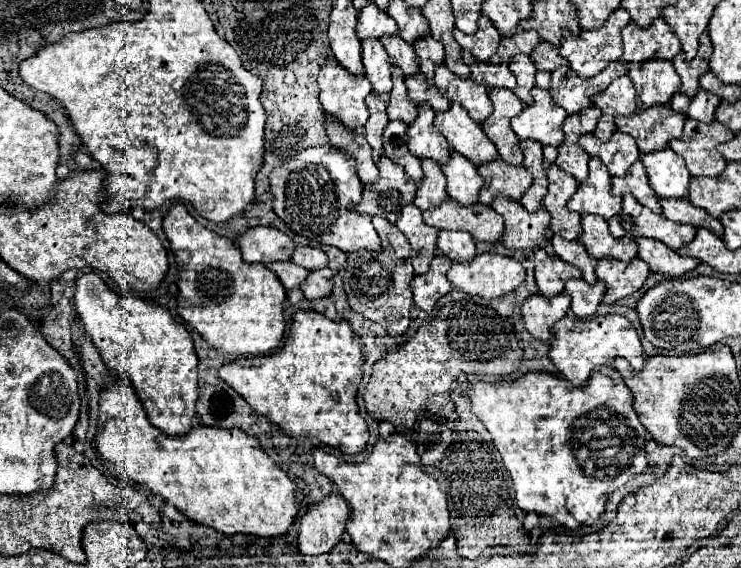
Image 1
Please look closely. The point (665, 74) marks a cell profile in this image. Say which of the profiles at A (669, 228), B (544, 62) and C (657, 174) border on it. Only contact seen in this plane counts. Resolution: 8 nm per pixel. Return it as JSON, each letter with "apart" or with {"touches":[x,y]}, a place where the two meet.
{"A":"apart","B":"apart","C":"apart"}

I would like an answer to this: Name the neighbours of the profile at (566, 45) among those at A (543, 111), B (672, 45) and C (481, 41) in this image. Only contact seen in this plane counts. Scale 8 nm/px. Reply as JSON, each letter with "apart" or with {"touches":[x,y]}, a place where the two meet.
{"A":"apart","B":{"touches":[622,39]},"C":"apart"}

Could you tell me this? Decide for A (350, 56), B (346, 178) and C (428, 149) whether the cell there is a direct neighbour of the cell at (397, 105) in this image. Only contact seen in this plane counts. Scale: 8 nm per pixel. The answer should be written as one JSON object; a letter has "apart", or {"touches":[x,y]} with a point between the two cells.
{"A":"apart","B":"apart","C":{"touches":[415,117]}}

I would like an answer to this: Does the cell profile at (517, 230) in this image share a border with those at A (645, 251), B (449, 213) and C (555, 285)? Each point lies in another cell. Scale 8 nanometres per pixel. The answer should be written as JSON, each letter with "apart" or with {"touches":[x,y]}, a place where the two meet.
{"A":"apart","B":{"touches":[502,220]},"C":{"touches":[543,250]}}

